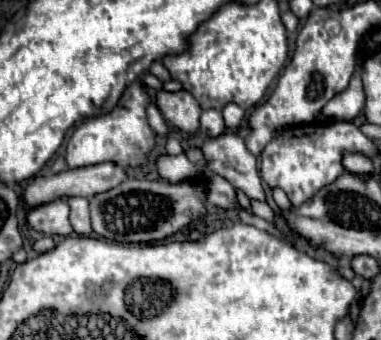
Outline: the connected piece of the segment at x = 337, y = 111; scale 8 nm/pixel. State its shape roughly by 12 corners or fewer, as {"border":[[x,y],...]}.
{"border":[[358,64],[348,88],[334,96],[324,114],[352,120],[364,108]]}

